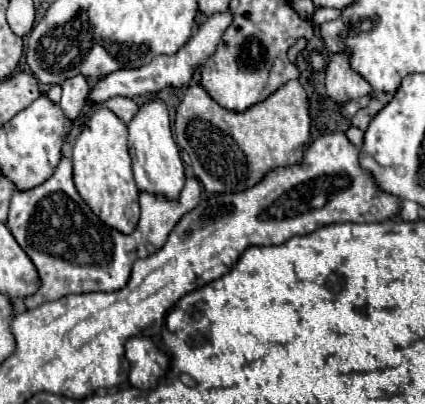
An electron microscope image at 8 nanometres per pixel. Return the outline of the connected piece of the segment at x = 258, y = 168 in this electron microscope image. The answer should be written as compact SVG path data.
M299 80L287 82L267 100L241 114L221 108L201 84L193 84L187 88L175 116L175 138L193 160L195 178L207 192L217 194L243 192L261 182L267 172L299 164L309 136L309 96Z

